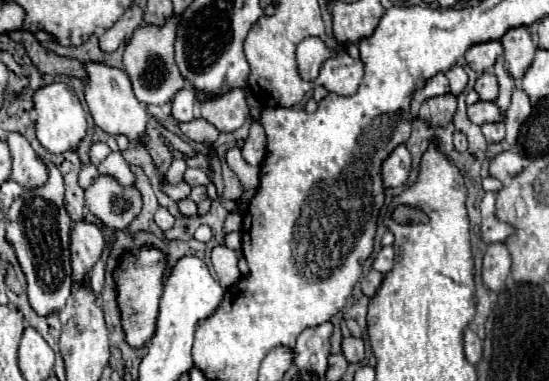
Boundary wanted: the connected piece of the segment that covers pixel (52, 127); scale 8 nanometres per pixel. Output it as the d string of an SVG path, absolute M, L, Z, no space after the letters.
M68 84L42 86L34 94L34 108L38 112L36 136L42 146L52 154L76 150L78 142L86 136L86 114L84 114L84 108L82 108L78 96L74 94L74 90Z

